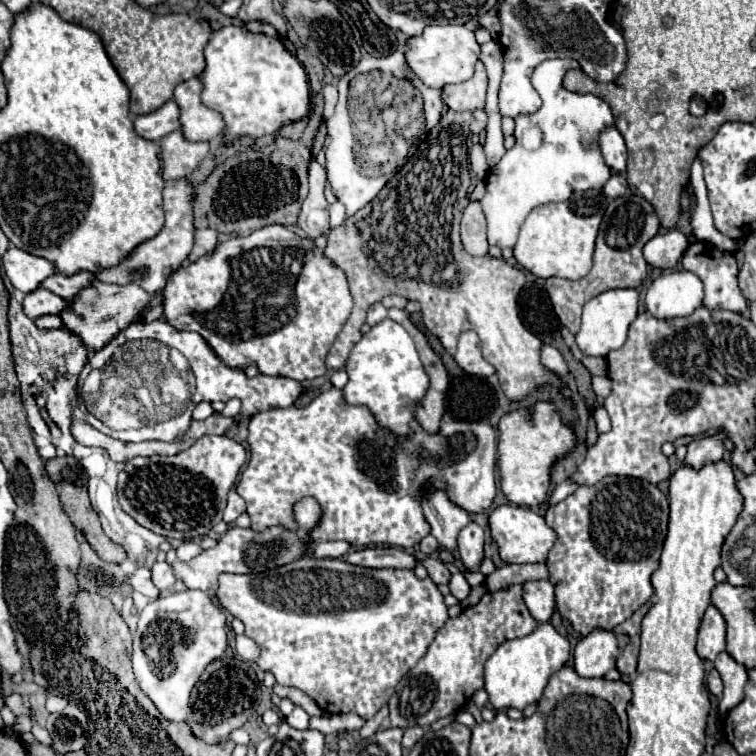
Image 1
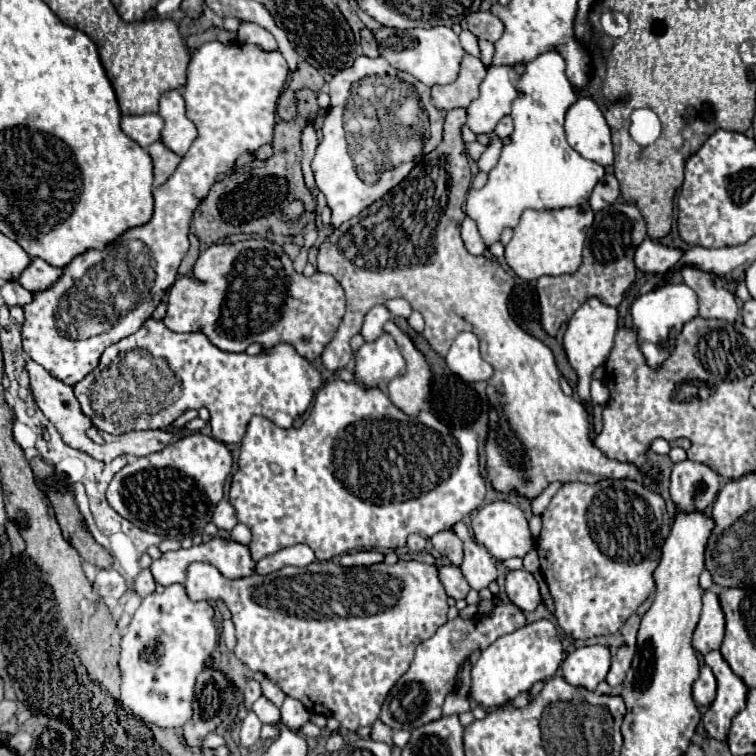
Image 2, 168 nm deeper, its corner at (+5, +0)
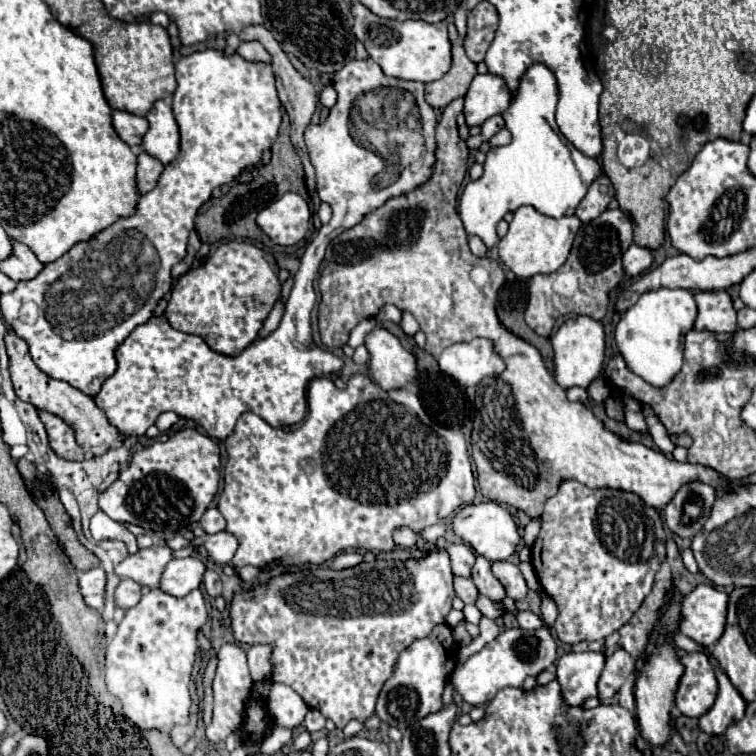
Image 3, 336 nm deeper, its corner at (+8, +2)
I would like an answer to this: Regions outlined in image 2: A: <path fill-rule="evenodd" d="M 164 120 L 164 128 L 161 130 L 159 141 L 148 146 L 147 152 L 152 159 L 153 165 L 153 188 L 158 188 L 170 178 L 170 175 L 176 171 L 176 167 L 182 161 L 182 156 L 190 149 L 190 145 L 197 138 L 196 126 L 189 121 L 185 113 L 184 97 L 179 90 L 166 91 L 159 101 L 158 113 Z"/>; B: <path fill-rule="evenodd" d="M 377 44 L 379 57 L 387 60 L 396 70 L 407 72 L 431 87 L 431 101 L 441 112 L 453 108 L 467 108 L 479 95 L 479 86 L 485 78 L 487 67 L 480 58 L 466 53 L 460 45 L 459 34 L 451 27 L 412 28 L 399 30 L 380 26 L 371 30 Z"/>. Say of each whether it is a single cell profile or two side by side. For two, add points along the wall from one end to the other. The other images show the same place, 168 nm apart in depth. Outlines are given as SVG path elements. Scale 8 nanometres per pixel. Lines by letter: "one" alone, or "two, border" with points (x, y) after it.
A: two, border (159, 141), (170, 149), (180, 157)
B: two, border (466, 53), (461, 59), (459, 70), (452, 81), (434, 84), (431, 87)

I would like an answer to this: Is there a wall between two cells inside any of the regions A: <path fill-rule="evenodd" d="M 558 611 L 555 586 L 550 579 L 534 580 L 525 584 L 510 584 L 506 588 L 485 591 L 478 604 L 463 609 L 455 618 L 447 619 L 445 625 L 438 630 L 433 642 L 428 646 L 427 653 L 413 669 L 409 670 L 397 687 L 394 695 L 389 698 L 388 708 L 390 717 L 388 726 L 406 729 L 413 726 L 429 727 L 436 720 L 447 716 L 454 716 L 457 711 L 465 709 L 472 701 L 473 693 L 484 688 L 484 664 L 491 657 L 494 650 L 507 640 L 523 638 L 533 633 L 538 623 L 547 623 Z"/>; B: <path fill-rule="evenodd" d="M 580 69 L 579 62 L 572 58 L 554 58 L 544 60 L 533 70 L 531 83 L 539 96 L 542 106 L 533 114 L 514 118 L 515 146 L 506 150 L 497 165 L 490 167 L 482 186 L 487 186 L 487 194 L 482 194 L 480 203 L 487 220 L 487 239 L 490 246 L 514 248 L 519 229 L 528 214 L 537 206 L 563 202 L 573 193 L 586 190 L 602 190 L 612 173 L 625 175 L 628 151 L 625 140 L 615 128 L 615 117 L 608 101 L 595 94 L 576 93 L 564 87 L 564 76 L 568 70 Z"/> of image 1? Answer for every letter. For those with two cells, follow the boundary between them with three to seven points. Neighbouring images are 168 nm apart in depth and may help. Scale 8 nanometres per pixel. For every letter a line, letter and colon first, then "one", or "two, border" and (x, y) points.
A: two, border (522, 585), (522, 600), (530, 614), (538, 622)
B: two, border (613, 127), (607, 128), (599, 136), (602, 157), (612, 172)

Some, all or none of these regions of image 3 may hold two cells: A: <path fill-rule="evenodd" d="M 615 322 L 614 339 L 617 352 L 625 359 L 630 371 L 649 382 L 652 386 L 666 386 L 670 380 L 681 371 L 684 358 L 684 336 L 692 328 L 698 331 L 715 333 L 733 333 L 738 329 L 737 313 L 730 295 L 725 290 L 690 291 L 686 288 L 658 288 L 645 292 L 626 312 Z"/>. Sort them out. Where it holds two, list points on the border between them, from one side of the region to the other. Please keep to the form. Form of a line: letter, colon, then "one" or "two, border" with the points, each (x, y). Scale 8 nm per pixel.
A: two, border (695, 292), (693, 298), (697, 314), (693, 323), (694, 327)

